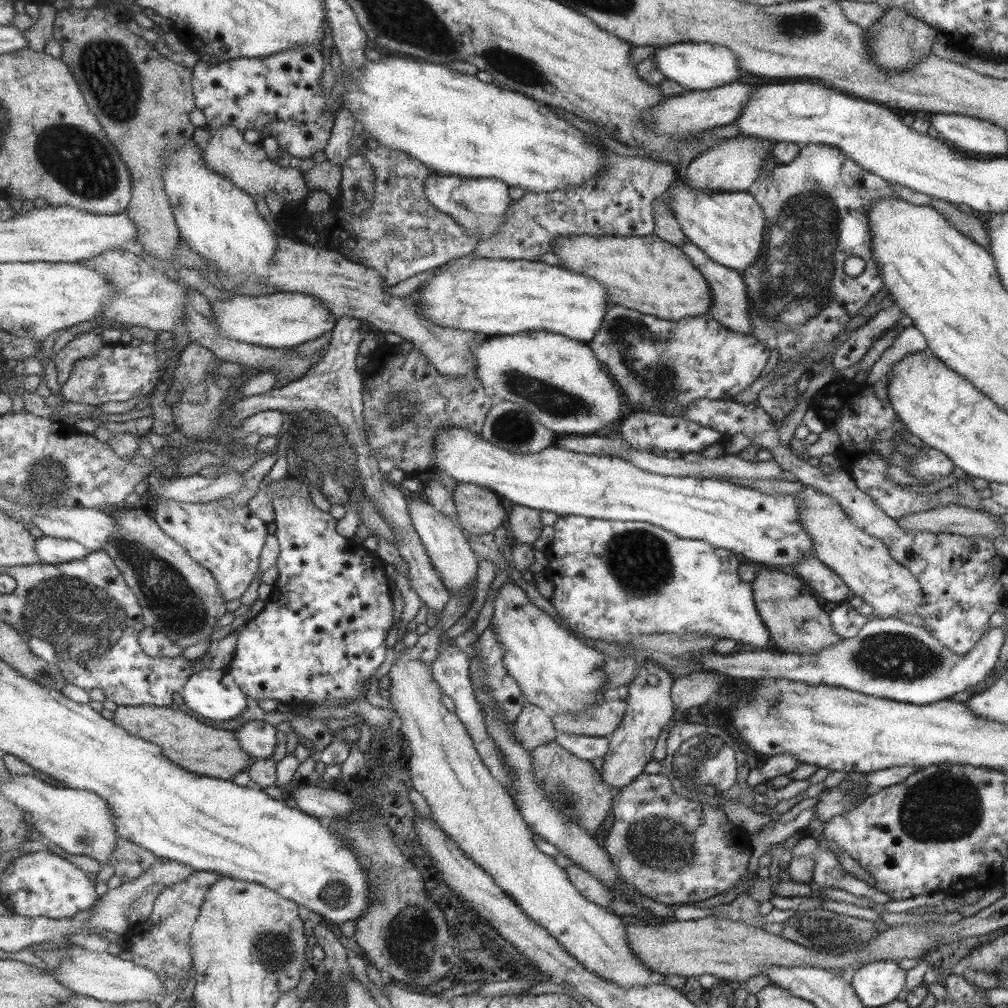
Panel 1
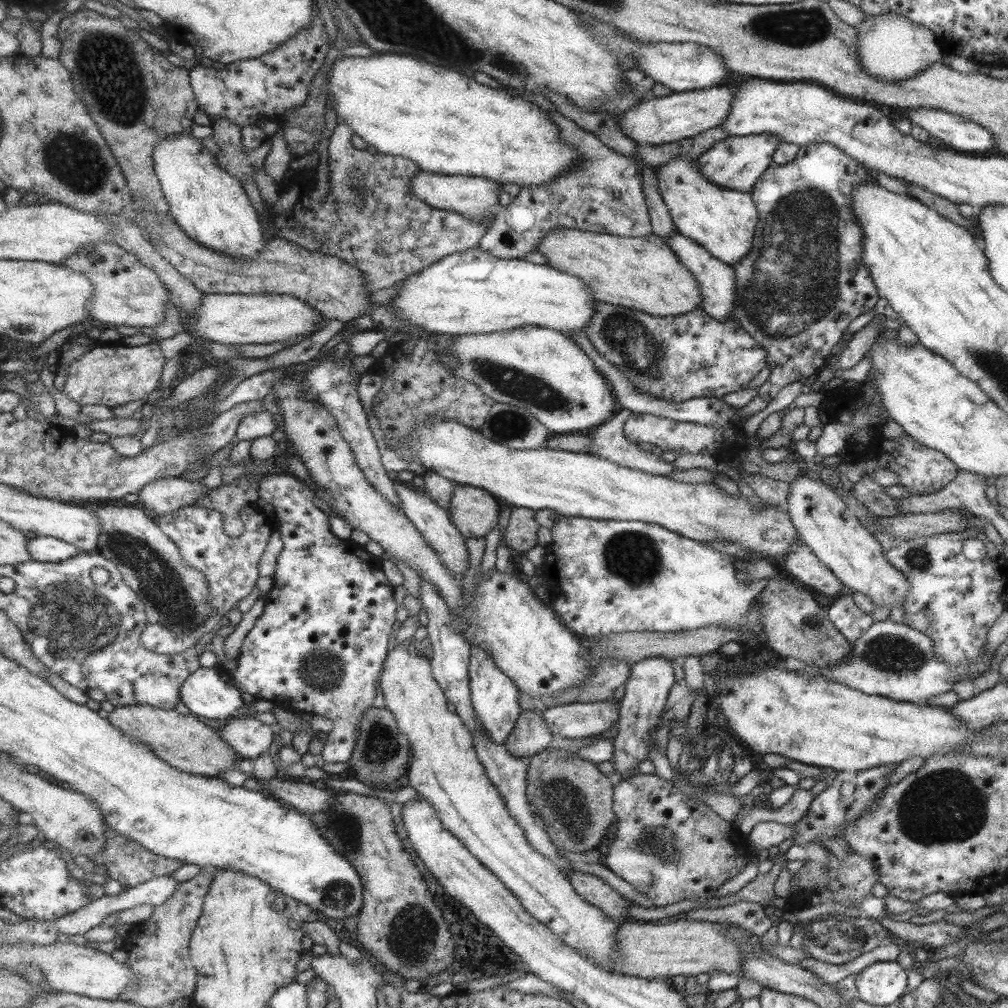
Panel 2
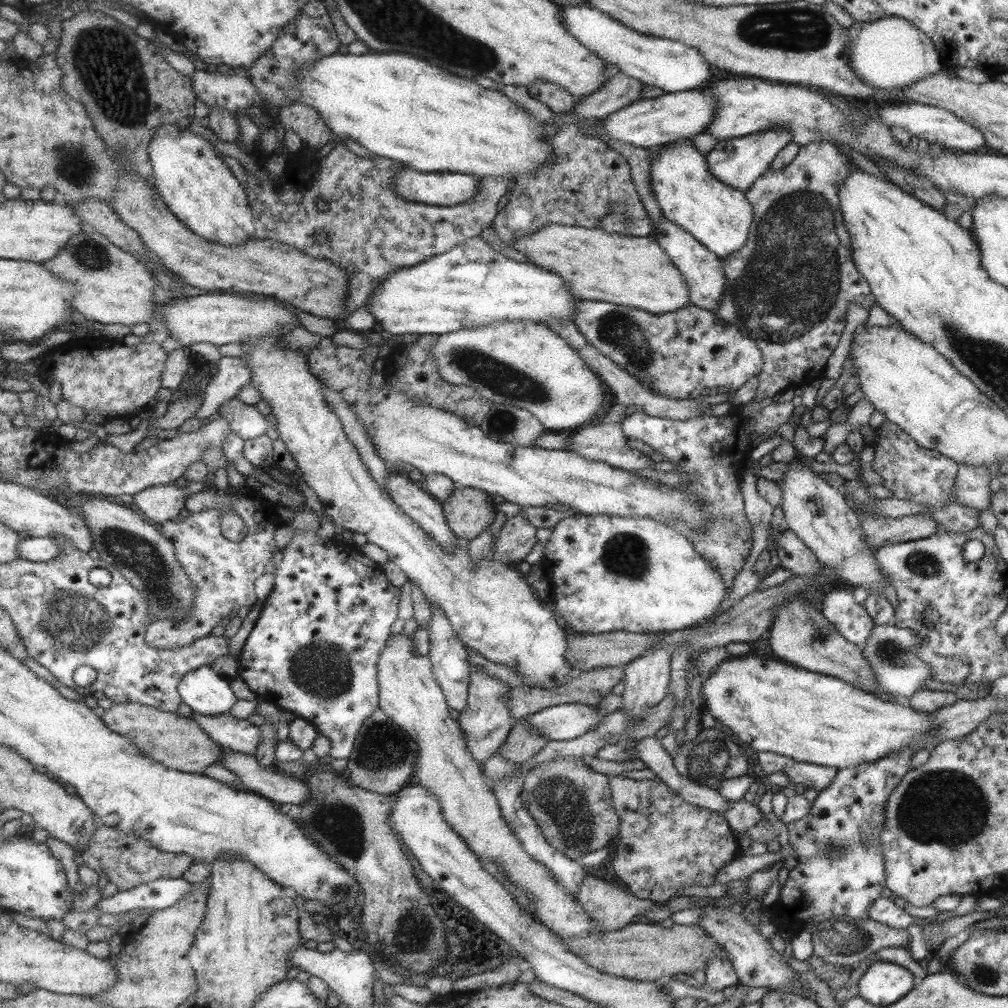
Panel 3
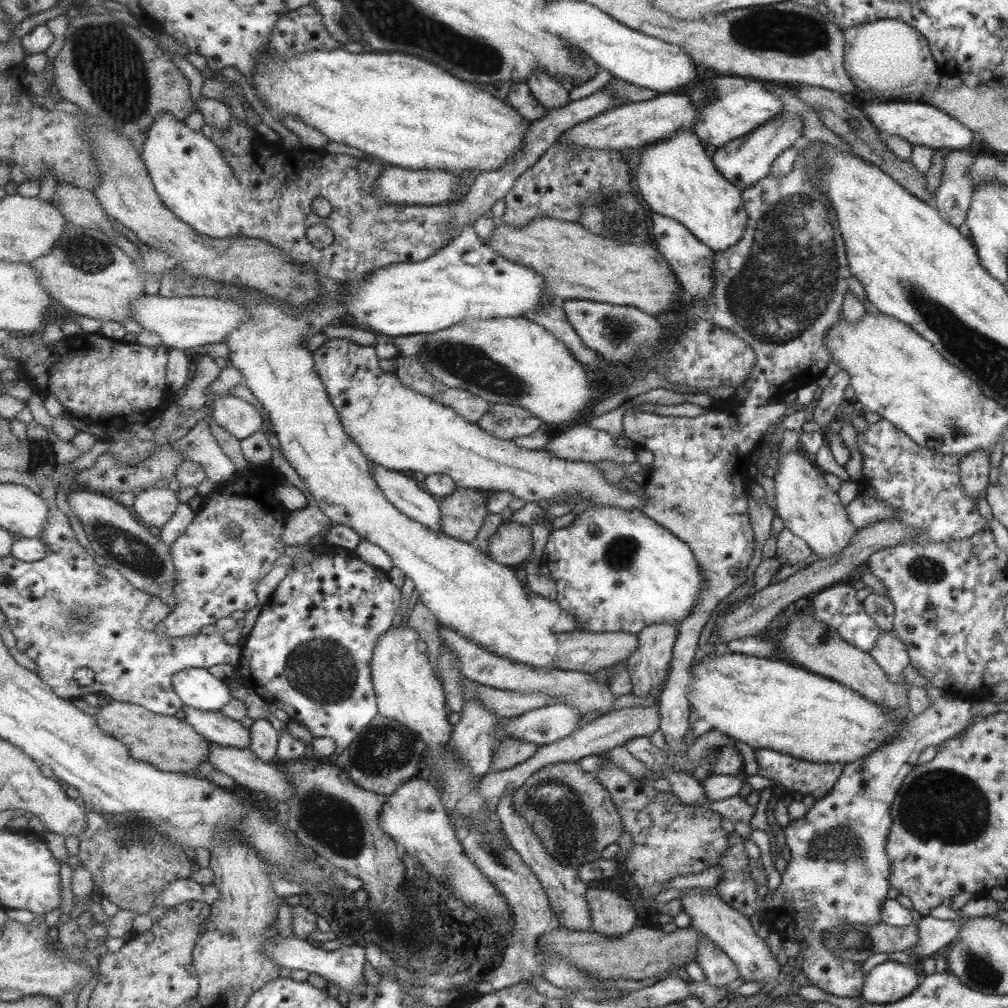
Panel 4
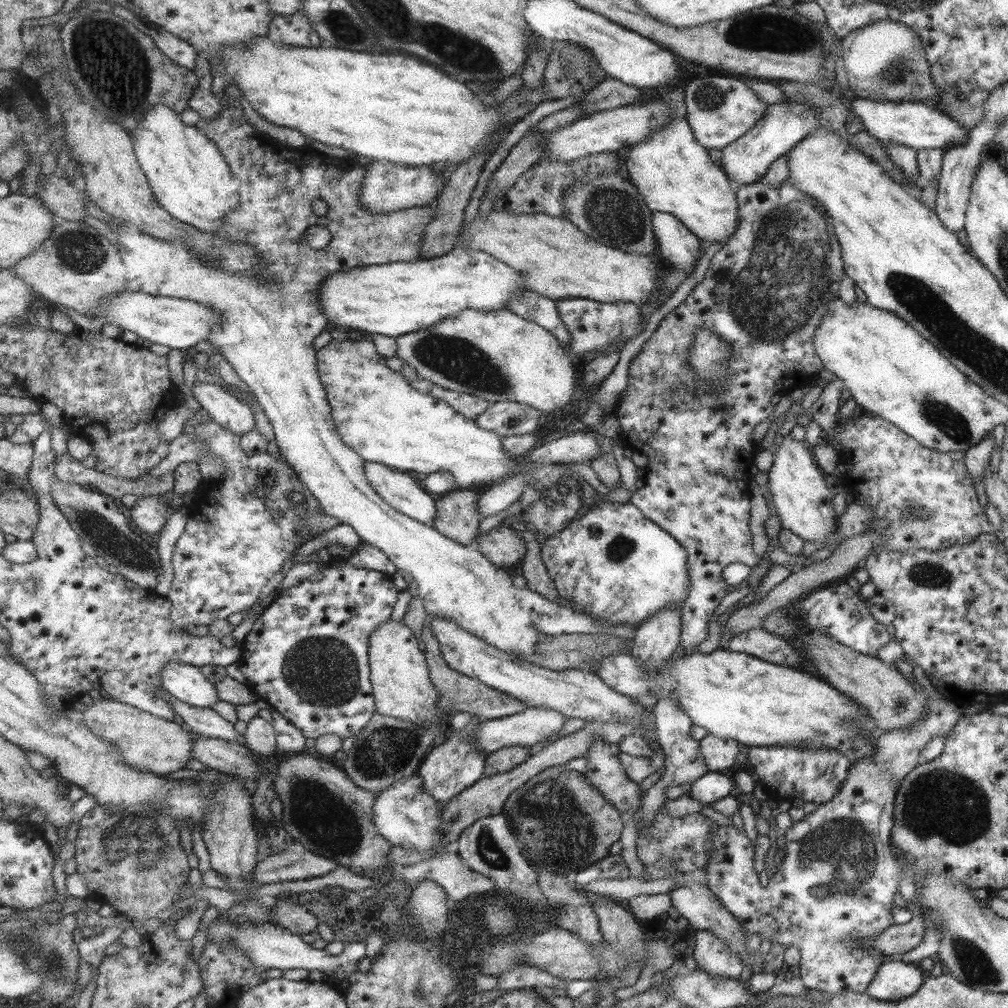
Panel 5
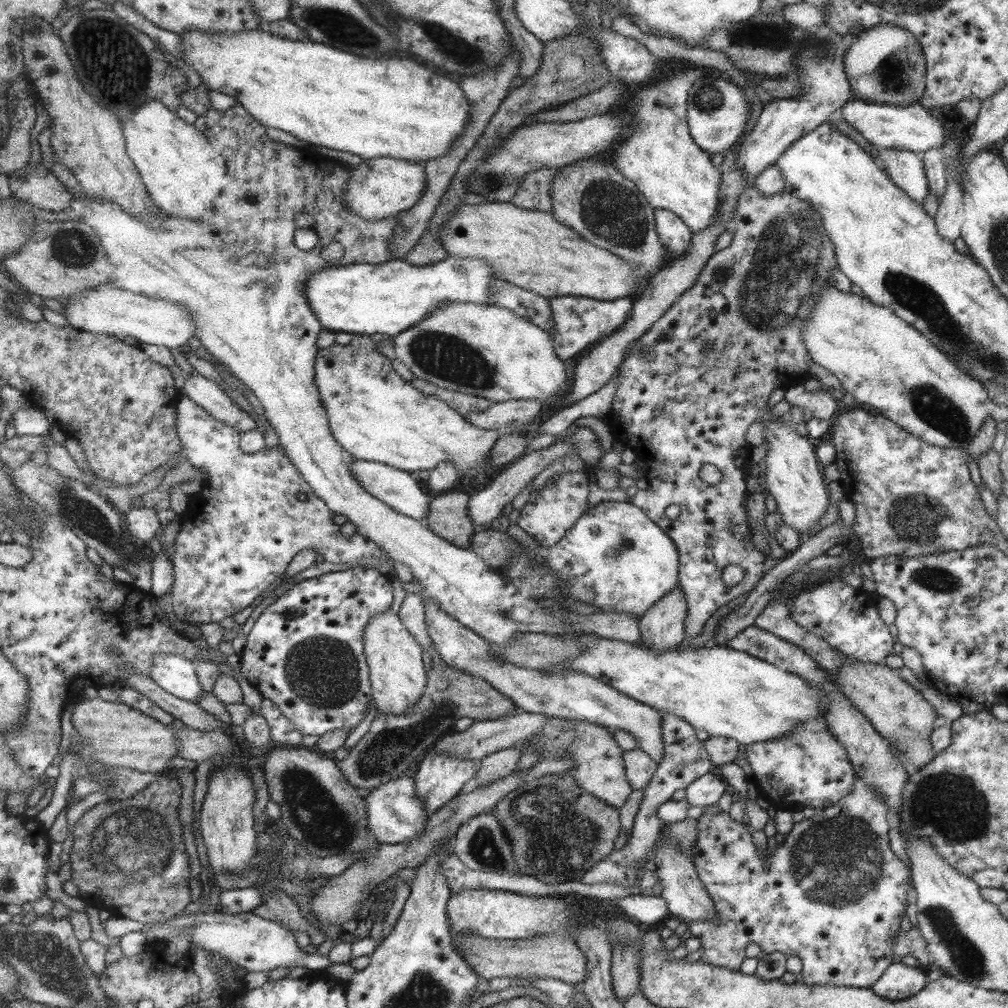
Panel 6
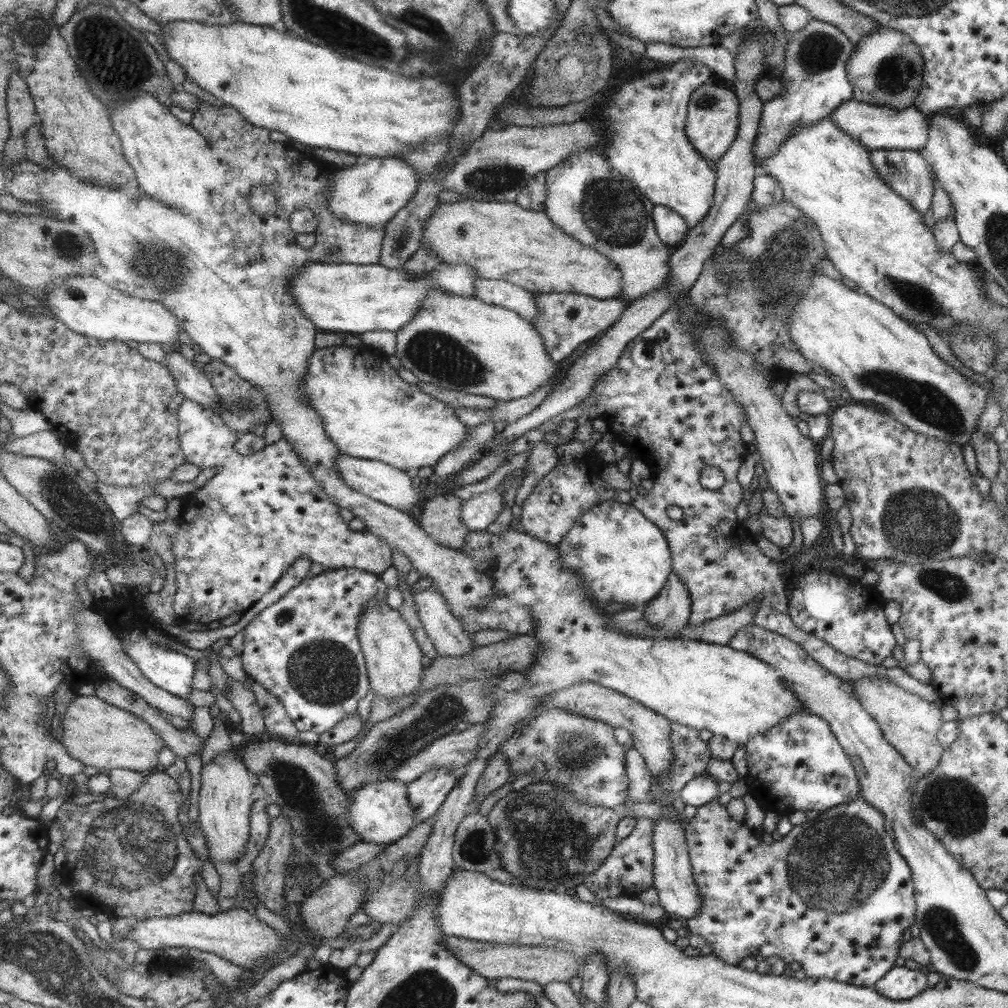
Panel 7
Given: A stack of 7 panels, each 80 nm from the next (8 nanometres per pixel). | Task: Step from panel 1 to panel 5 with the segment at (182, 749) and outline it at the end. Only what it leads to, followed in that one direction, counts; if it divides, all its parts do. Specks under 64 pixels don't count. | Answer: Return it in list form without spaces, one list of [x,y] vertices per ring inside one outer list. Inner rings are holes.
[[[103,698],[86,706],[80,718],[91,732],[118,748],[125,764],[136,766],[143,772],[169,774],[185,768],[185,764],[194,758],[194,733],[185,724],[176,724],[175,721],[155,716],[131,704]]]

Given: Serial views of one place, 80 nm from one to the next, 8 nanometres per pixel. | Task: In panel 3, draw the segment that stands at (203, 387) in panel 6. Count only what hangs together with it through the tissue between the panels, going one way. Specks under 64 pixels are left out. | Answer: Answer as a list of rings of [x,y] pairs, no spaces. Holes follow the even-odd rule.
[[[232,399],[221,406],[220,417],[224,418],[231,425],[232,431],[243,440],[256,439],[265,435],[271,421],[269,415],[261,414],[255,407]]]

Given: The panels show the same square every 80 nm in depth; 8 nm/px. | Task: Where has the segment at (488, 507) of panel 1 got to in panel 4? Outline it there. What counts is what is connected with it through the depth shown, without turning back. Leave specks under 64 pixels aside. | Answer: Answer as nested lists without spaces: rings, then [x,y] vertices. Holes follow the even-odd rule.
[[[458,487],[453,494],[440,499],[443,532],[457,540],[474,543],[485,516],[489,514],[488,498],[477,489]]]

